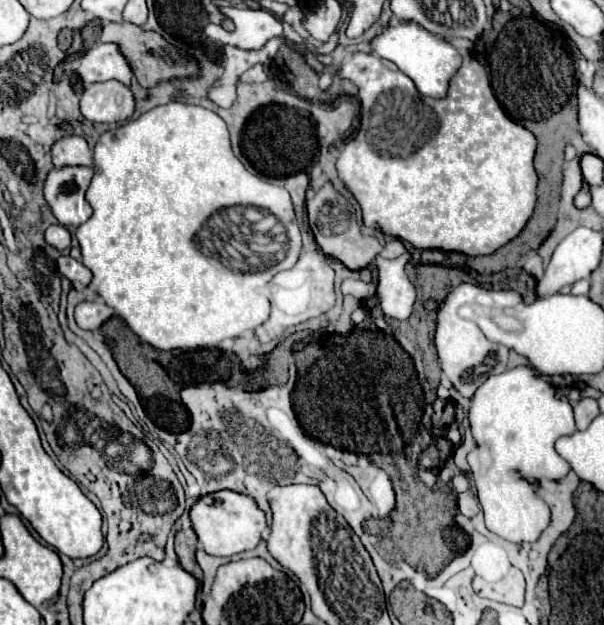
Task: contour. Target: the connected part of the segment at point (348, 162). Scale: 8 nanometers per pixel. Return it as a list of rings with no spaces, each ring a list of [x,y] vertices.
[[[356,52],[356,54],[348,56],[340,64],[338,76],[344,76],[358,86],[358,98],[362,102],[362,118],[360,118],[360,130],[358,130],[356,138],[348,140],[344,144],[344,148],[338,156],[338,162],[336,162],[336,170],[338,170],[338,178],[344,182],[346,190],[350,190],[352,196],[356,198],[356,202],[360,204],[362,222],[364,222],[366,228],[372,228],[372,230],[376,228],[386,236],[400,238],[400,240],[412,244],[412,248],[418,248],[418,250],[444,250],[444,252],[460,252],[460,254],[466,254],[466,256],[492,254],[522,232],[522,228],[526,226],[526,222],[532,216],[534,206],[536,206],[536,172],[534,172],[534,166],[532,166],[532,158],[534,158],[534,150],[536,150],[536,138],[534,138],[532,132],[528,132],[524,126],[512,122],[502,112],[500,104],[494,98],[494,92],[490,88],[490,80],[488,80],[484,68],[474,58],[466,58],[464,64],[460,66],[460,70],[450,78],[448,94],[444,98],[420,96],[414,82],[406,74],[402,74],[400,70],[396,70],[396,72],[388,70],[380,62],[378,56],[366,54],[366,52]]]

